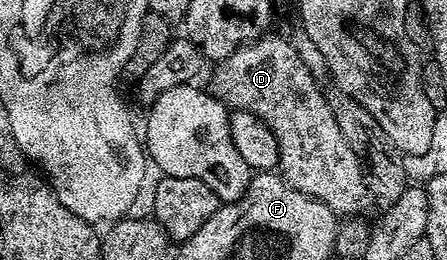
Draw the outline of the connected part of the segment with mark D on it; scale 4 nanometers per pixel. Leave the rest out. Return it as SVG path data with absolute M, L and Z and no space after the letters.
M268 33L253 43L243 44L214 67L209 84L211 94L228 108L261 117L273 129L279 150L277 171L285 182L321 201L337 217L359 217L367 206L372 206L363 165L343 139L325 91L302 63L290 38Z

